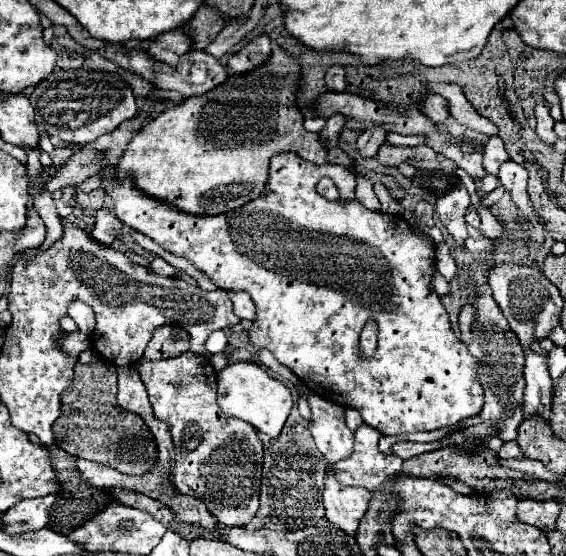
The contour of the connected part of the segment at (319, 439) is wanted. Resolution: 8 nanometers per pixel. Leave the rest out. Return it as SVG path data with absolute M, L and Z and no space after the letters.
M307 394L309 408L313 412L311 434L319 452L331 462L341 462L353 454L353 432L345 426L343 408L315 396Z

